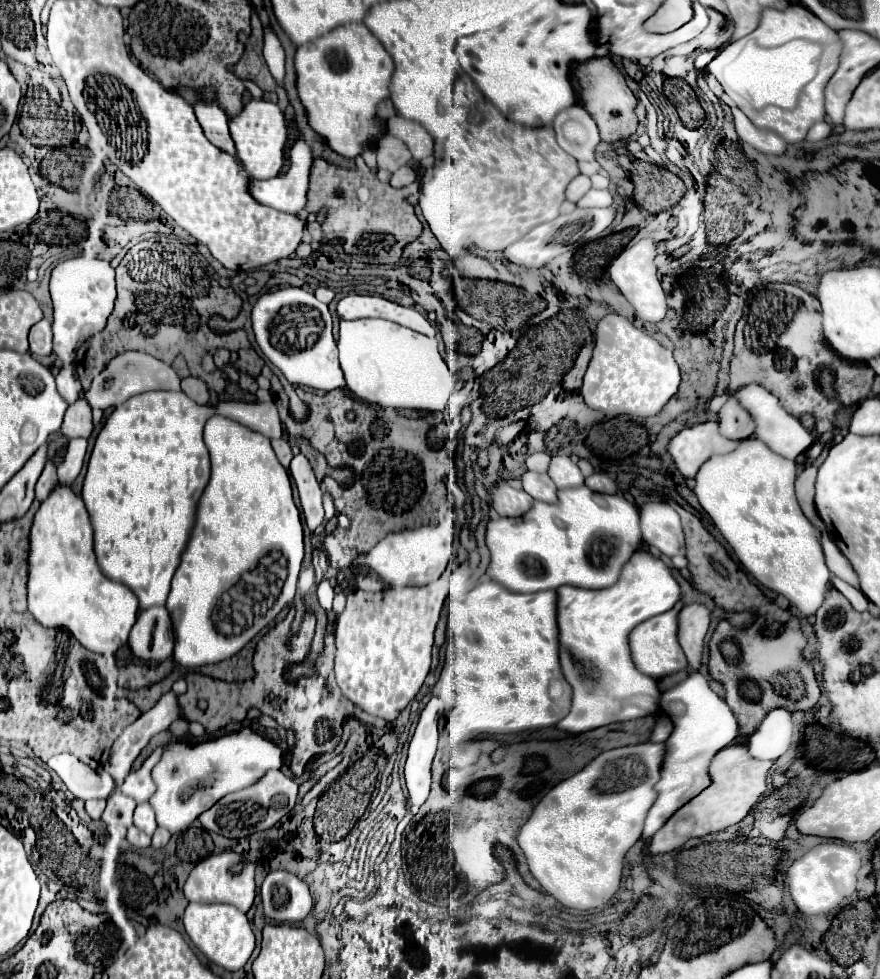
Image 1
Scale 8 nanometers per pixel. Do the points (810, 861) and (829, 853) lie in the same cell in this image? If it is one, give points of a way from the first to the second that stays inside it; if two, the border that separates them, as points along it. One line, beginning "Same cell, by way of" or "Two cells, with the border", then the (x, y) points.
Same cell, by way of (819, 853)

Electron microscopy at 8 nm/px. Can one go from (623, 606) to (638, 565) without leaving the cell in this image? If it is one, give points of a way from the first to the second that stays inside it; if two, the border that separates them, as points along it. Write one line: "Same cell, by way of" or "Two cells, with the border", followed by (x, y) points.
Same cell, by way of (638, 587)

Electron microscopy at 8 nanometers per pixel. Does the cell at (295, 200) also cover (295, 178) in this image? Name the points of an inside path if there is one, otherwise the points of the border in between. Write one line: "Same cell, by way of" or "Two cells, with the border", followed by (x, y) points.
Same cell, by way of (296, 189)

